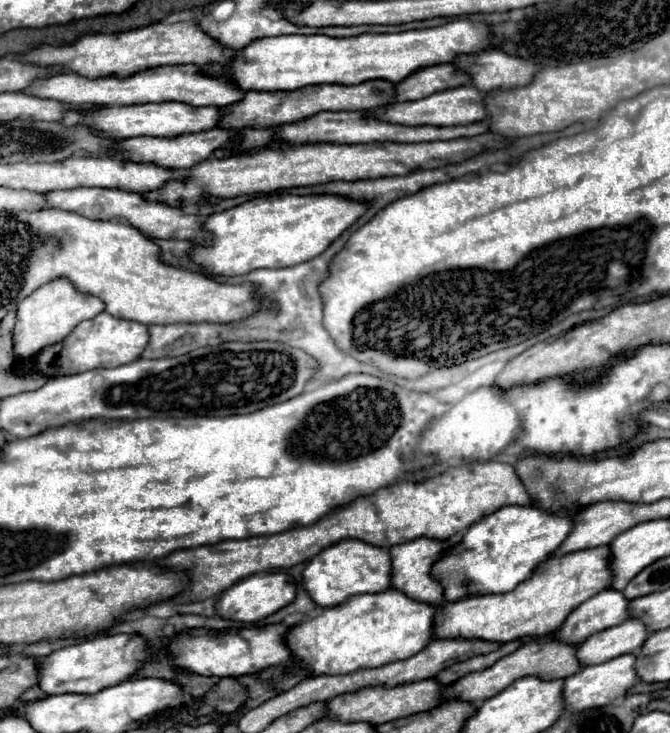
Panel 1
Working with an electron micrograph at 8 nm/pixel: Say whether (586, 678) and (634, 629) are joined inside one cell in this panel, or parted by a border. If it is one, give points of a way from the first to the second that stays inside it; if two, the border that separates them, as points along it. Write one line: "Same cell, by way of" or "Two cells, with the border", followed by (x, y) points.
Two cells, with the border (583, 666), (602, 664), (602, 662), (607, 662), (608, 660), (612, 660), (612, 658), (617, 658), (618, 656), (623, 656), (624, 654), (636, 655)

